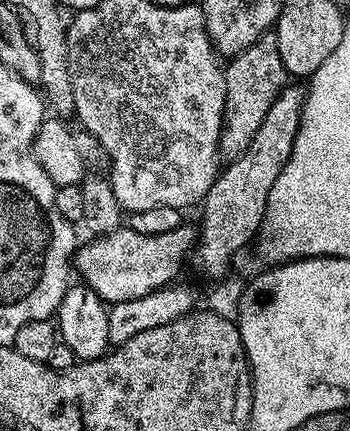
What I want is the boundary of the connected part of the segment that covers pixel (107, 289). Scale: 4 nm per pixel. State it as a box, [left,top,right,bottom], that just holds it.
[75,223,198,306]

